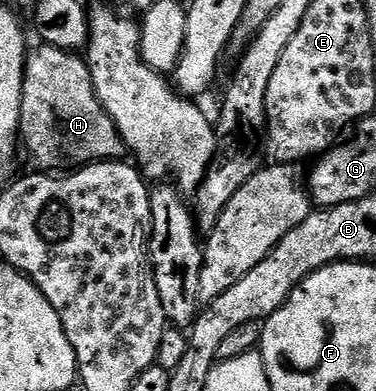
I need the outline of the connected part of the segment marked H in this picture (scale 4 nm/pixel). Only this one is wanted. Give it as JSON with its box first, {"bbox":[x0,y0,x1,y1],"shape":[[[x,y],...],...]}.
{"bbox":[19,46,125,164],"shape":[[[39,46],[27,58],[27,68],[23,72],[23,101],[19,111],[19,130],[22,143],[43,164],[63,164],[67,152],[75,162],[98,162],[114,160],[125,152],[123,138],[113,118],[103,109],[95,86],[91,81],[90,67],[82,55],[66,52],[60,48]]]}

